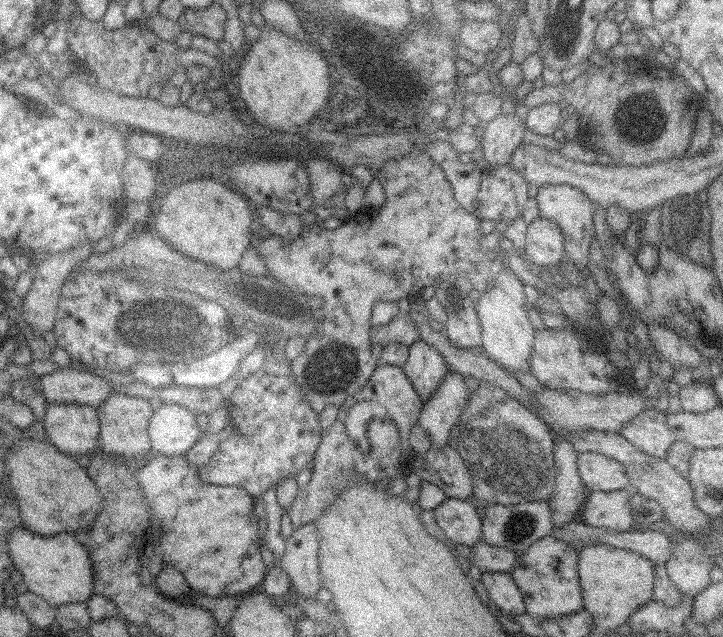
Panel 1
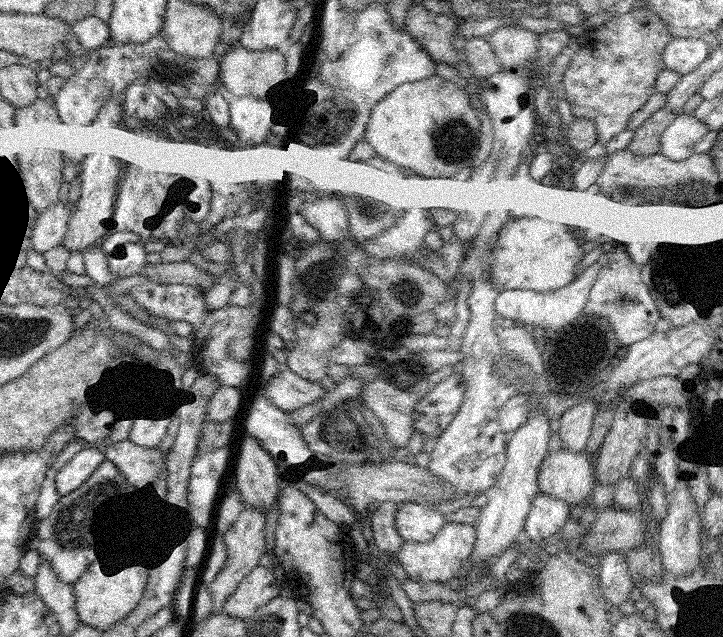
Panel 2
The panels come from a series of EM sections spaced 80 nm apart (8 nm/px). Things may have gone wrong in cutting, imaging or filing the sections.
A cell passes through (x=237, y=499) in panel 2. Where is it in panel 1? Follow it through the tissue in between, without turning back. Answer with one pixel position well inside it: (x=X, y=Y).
(x=568, y=492)

